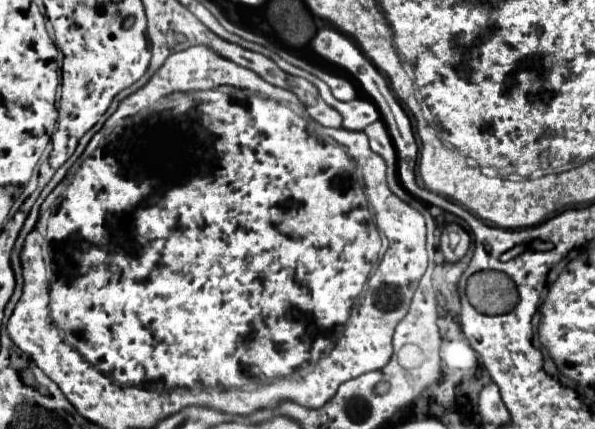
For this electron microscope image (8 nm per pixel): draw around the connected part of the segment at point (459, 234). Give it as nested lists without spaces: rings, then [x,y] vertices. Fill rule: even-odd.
[[[452,222],[444,226],[440,236],[440,250],[448,262],[462,260],[464,254],[468,252],[468,246],[470,246],[470,236],[460,224]]]

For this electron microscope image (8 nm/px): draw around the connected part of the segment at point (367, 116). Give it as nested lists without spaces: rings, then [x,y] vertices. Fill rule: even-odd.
[[[328,96],[324,100],[328,106],[332,106],[334,110],[338,110],[342,114],[346,130],[364,130],[368,124],[372,124],[380,118],[378,108],[368,100],[356,98],[350,102],[340,102],[334,96]]]

